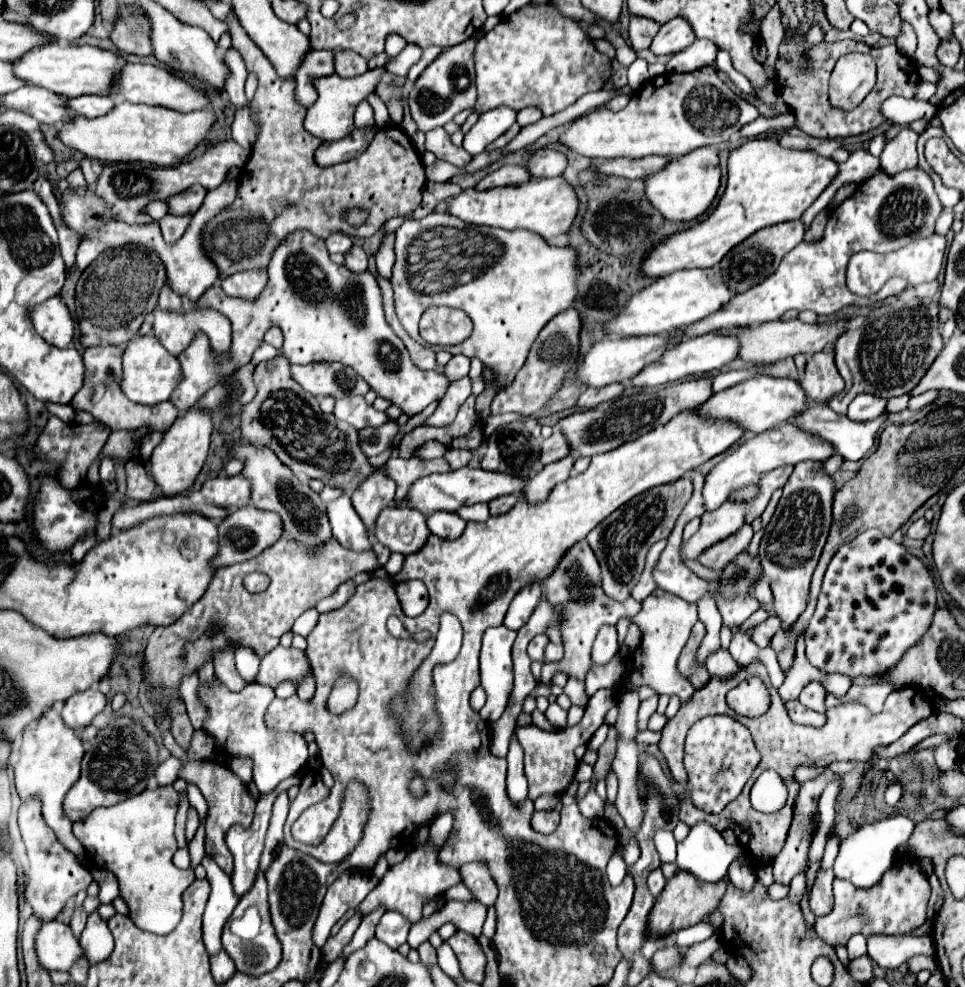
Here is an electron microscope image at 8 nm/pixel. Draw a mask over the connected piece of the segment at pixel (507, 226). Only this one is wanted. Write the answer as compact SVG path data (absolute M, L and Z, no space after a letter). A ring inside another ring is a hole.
M556 176L556 178L540 178L532 180L528 184L520 186L504 186L504 188L492 188L486 192L478 192L474 188L462 190L448 206L448 212L466 224L486 224L494 228L504 228L504 230L516 230L516 228L526 228L542 238L550 240L552 236L560 236L570 230L572 222L576 220L580 200L576 196L576 190L572 184L566 182L566 178Z

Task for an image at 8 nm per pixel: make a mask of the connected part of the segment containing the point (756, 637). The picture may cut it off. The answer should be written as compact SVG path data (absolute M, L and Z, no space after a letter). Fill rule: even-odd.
M770 616L768 620L756 624L750 632L752 642L756 642L758 646L768 646L770 638L780 630L780 620L776 620L776 616Z

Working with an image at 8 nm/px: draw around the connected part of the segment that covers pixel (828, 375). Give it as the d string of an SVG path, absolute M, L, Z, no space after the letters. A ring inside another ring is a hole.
M834 350L812 354L812 358L806 362L804 376L800 378L800 386L814 402L820 404L826 404L830 396L842 392L844 380L834 364Z

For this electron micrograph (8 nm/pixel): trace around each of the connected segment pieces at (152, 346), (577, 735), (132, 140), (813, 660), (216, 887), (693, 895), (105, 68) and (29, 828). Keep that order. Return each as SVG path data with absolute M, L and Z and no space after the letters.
M134 336L128 342L122 360L124 360L122 362L122 366L124 366L122 390L132 402L148 404L148 406L160 404L160 402L168 400L172 396L172 392L176 390L176 386L180 384L182 366L178 362L178 358L172 356L170 352L166 352L154 336Z
M598 690L586 704L586 712L584 718L580 720L580 724L570 726L570 728L562 728L556 732L546 732L540 730L538 726L530 724L530 726L520 726L516 728L516 738L524 750L524 772L528 778L528 788L530 788L530 800L536 800L542 794L562 794L566 792L566 788L572 784L574 774L576 774L576 766L578 760L574 756L574 748L580 744L588 744L588 740L592 738L592 734L598 730L598 726L604 724L604 718L608 714L608 710L618 702L616 690Z
M120 102L108 116L100 118L84 118L62 124L58 138L88 158L96 158L100 162L144 162L150 166L178 166L186 160L186 156L196 150L210 128L216 122L216 114L212 110L200 112L176 112L162 106L148 104L130 104Z
M866 530L860 536L856 536L852 542L842 544L840 550L834 554L832 562L828 564L828 570L826 570L826 576L824 576L824 582L822 582L822 590L820 590L820 596L818 596L816 612L810 618L808 630L804 634L806 636L806 656L808 656L810 664L816 666L824 674L846 674L850 678L856 678L856 676L870 676L870 674L888 670L890 666L900 662L906 648L916 644L916 640L920 640L920 636L928 630L928 624L932 620L934 610L936 610L936 584L934 584L934 578L930 576L930 572L926 570L926 566L922 564L922 560L916 558L906 546L896 544L892 538L886 538L880 530Z
M210 854L204 856L202 866L206 868L206 878L212 886L212 894L210 894L206 912L204 912L202 938L204 938L204 946L206 946L208 954L214 956L222 950L220 934L222 934L222 928L224 928L228 916L232 914L232 910L238 904L238 896L232 892L230 876L214 862L214 858Z
M678 870L668 882L666 882L666 888L662 890L662 894L658 896L658 902L654 904L654 912L652 912L652 932L658 930L660 934L672 934L672 932L678 932L680 928L688 928L688 926L694 926L698 924L700 920L704 920L704 916L712 914L726 888L728 888L728 876L724 876L720 882L700 882L696 876L684 872L684 870Z
M46 44L44 48L34 48L14 62L14 74L26 80L32 86L48 88L66 98L78 98L84 94L96 96L116 96L120 72L126 62L120 60L110 50L102 50L96 46L72 46L72 44Z
M30 796L20 804L18 824L22 832L22 840L26 844L28 854L28 870L24 874L24 900L30 904L34 916L42 922L50 922L58 916L64 904L76 896L80 890L86 890L92 882L88 868L80 866L76 858L56 840L54 832L46 826L42 818L42 798Z

